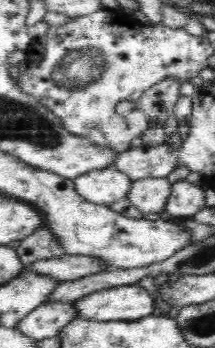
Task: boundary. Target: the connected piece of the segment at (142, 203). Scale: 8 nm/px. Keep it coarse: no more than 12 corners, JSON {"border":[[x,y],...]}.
{"border":[[167,178],[133,181],[126,198],[145,216],[161,216]]}

